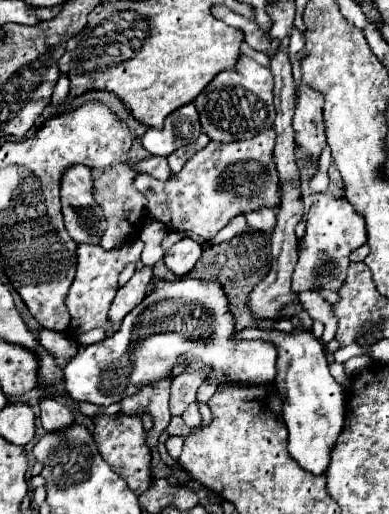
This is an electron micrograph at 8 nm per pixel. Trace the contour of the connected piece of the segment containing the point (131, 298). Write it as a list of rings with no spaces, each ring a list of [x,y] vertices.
[[[143,266],[141,270],[137,270],[133,274],[133,278],[123,288],[119,288],[119,292],[111,304],[111,310],[109,310],[109,320],[115,328],[121,324],[121,320],[125,318],[127,312],[131,312],[139,302],[143,302],[145,288],[151,282],[151,278],[153,278],[153,268]]]

